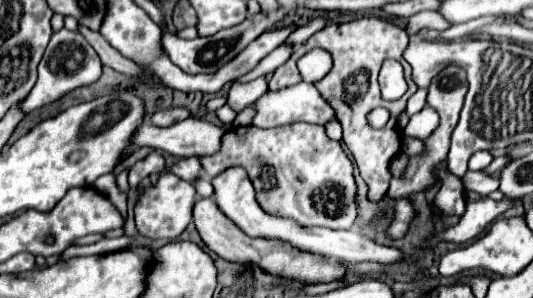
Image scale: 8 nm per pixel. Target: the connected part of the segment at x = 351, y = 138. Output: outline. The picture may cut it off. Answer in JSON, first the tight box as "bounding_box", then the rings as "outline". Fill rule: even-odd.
{"bounding_box":[268,16,418,200],"outline":[[[364,16],[364,18],[352,20],[352,22],[344,22],[344,24],[328,24],[324,30],[316,32],[308,42],[298,46],[296,52],[292,54],[292,58],[286,64],[282,64],[272,74],[272,78],[268,82],[272,92],[278,92],[280,88],[294,86],[294,84],[300,82],[300,72],[298,72],[298,66],[296,66],[300,56],[308,54],[312,48],[324,48],[326,52],[330,52],[332,70],[322,80],[316,82],[316,88],[336,110],[336,118],[344,128],[342,142],[354,154],[356,166],[360,170],[360,176],[366,180],[366,184],[370,188],[368,196],[372,200],[380,200],[388,190],[388,182],[392,178],[390,172],[388,172],[388,164],[400,152],[400,128],[398,128],[396,118],[398,118],[398,114],[402,114],[406,110],[406,100],[418,90],[416,82],[412,80],[412,68],[408,68],[408,62],[404,60],[406,44],[408,44],[406,30],[402,26],[396,26],[394,22],[378,18],[378,16]],[[386,58],[400,60],[402,66],[404,66],[404,74],[408,78],[408,92],[396,102],[386,102],[380,96],[378,72],[380,72],[380,66]],[[376,106],[384,106],[390,112],[390,120],[382,130],[372,130],[366,124],[366,114]]]}

